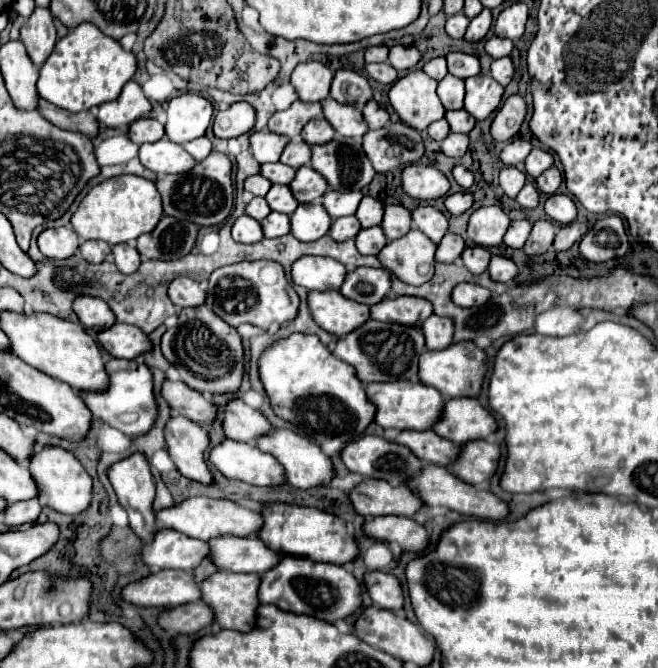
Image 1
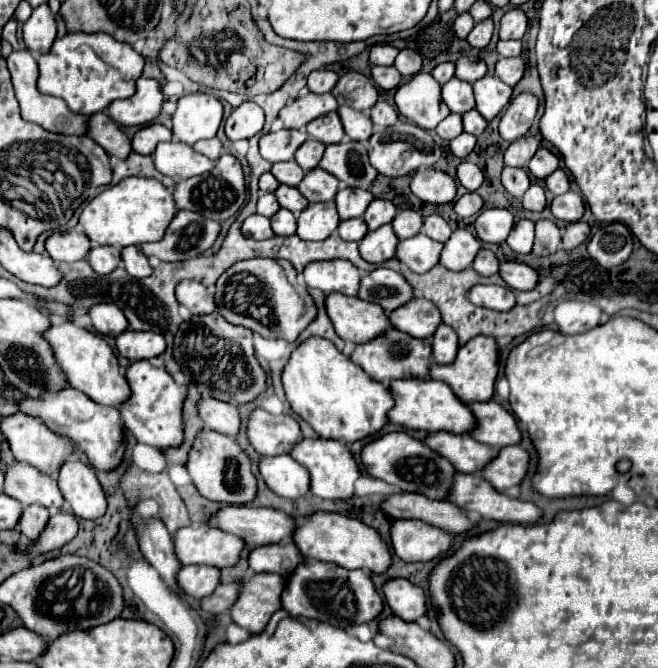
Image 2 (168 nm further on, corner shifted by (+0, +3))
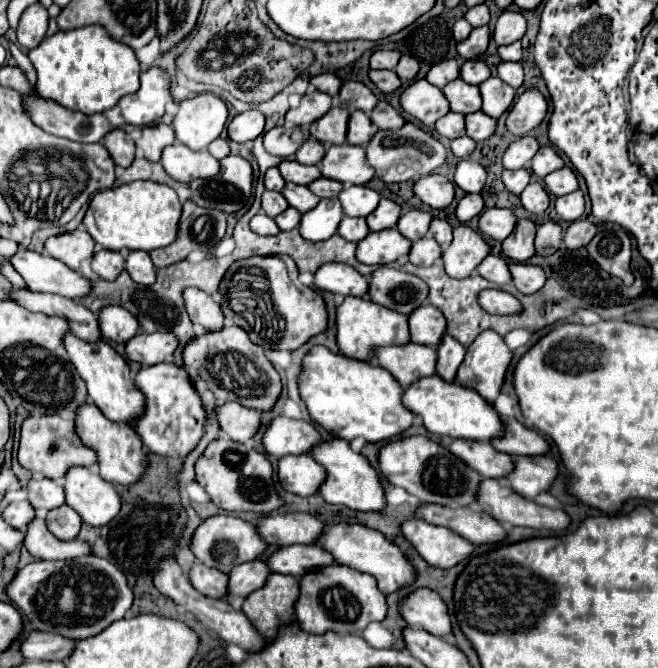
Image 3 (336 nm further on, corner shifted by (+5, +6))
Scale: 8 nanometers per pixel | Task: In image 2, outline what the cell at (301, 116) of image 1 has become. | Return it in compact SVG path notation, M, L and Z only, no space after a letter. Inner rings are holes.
M307 93L303 97L297 97L293 103L285 105L279 111L279 119L283 121L285 129L301 129L309 121L323 117L325 113L335 109L337 109L337 101L331 93L323 93L323 95Z

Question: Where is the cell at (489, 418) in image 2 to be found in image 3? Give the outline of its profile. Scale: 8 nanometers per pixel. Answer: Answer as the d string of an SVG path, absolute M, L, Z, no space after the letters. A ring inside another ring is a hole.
M502 416L502 420L506 424L506 434L500 440L492 440L496 450L510 456L544 456L550 452L550 444L540 432L530 430L508 416Z

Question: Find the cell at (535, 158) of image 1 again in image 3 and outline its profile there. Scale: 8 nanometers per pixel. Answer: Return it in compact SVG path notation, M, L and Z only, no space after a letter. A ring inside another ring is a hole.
M544 146L536 152L534 160L532 160L532 172L538 176L538 178L544 178L548 176L550 172L558 170L564 166L564 160L558 156L558 152L552 148L552 146Z

